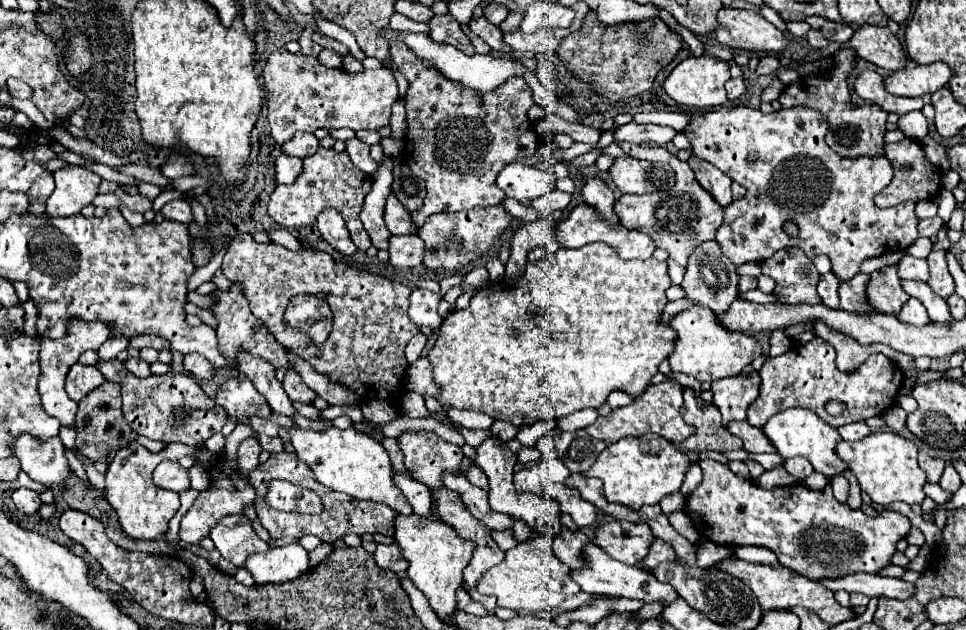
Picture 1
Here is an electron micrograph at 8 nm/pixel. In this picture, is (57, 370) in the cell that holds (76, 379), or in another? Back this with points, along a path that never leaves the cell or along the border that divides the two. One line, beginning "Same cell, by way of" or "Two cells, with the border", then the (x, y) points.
Two cells, with the border (78, 403), (69, 398), (69, 395), (65, 390), (65, 384), (67, 374), (69, 373), (71, 366), (73, 366), (73, 364), (76, 364), (79, 361)

